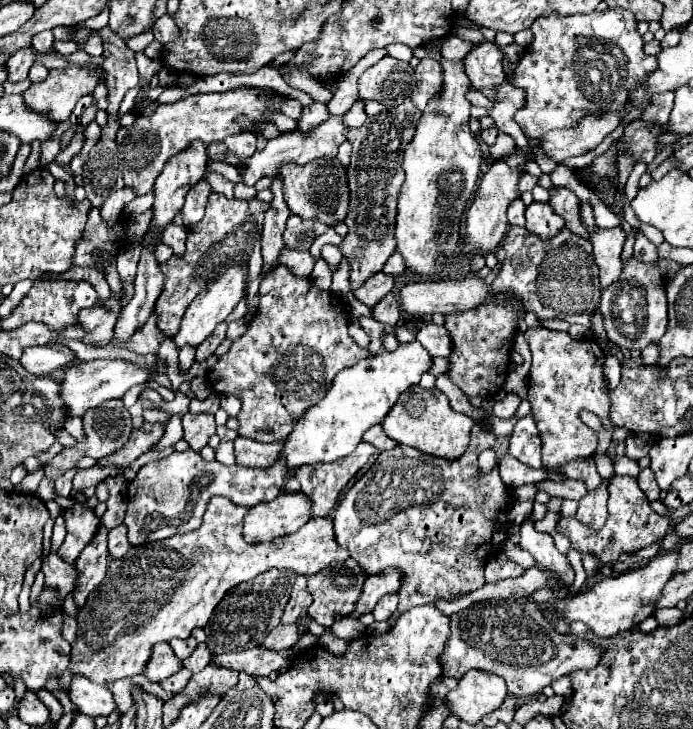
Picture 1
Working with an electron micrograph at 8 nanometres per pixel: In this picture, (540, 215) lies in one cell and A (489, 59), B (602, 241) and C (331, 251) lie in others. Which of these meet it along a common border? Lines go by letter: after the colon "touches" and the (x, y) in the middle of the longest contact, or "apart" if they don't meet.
A: apart
B: apart
C: apart

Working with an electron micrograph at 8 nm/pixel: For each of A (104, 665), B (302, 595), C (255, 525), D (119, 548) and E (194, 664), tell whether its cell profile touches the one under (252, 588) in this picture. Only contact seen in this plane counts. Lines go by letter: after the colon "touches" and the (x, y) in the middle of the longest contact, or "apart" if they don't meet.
A: touches (244, 582)
B: touches (289, 598)
C: apart
D: apart
E: touches (208, 647)

